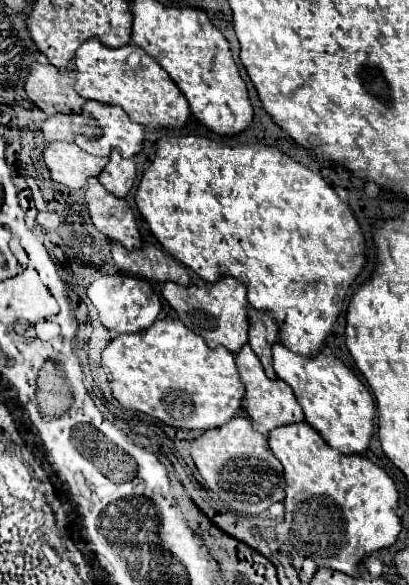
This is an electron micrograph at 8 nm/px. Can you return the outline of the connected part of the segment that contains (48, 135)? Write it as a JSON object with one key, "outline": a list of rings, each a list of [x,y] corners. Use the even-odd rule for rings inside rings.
{"outline":[[[55,113],[49,115],[41,123],[41,131],[45,135],[45,141],[73,141],[73,131],[71,131],[71,119],[67,113]]]}

